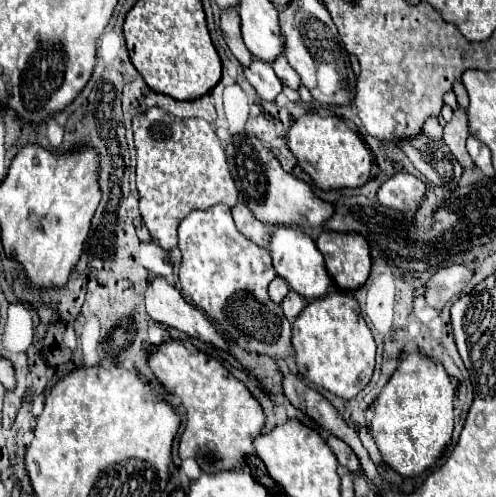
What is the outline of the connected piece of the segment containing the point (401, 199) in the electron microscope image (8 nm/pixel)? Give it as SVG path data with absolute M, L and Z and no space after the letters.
M400 172L382 184L378 190L378 202L400 212L416 212L426 188L428 184L420 182L416 176Z

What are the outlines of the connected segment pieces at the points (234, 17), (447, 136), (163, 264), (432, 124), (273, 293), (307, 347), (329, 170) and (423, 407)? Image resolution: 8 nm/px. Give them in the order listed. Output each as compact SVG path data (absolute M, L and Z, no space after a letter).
M236 8L224 10L222 18L220 18L220 24L222 24L224 38L226 38L232 54L240 60L242 66L248 66L248 62L252 62L252 54L250 54L250 50L244 46L244 42L240 38L240 16L238 16L238 10Z
M458 108L452 120L444 126L444 142L448 144L454 158L458 158L462 168L474 168L474 162L466 152L466 138L468 138L468 118L466 112Z
M148 242L148 244L140 244L140 260L142 266L162 278L170 278L172 276L172 264L170 264L170 256L166 250L162 250L156 242Z
M430 118L430 120L424 124L422 132L424 132L428 138L434 138L434 140L442 140L442 126L440 126L440 122L438 122L436 118Z
M274 278L272 282L270 282L270 286L268 286L268 296L272 298L272 302L282 302L284 300L284 296L288 294L288 284L282 280L282 278Z
M332 292L300 312L292 326L292 346L296 366L302 376L328 392L352 400L370 382L374 372L376 344L360 314L360 306L350 292Z
M316 112L300 116L288 130L288 146L300 168L312 178L320 190L360 188L370 178L372 156L362 138L336 116L320 116Z
M406 354L382 388L370 430L384 462L404 478L420 476L434 466L450 444L454 428L454 384L444 366L424 354Z

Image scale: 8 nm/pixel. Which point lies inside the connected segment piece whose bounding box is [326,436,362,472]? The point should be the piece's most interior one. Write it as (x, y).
(346, 457)

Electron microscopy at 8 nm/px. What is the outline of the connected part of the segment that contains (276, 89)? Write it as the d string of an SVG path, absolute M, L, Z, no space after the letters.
M254 58L254 62L250 64L250 68L244 70L248 82L254 86L254 90L258 92L260 98L274 102L276 96L282 92L282 82L276 78L274 70L270 64L260 62Z

